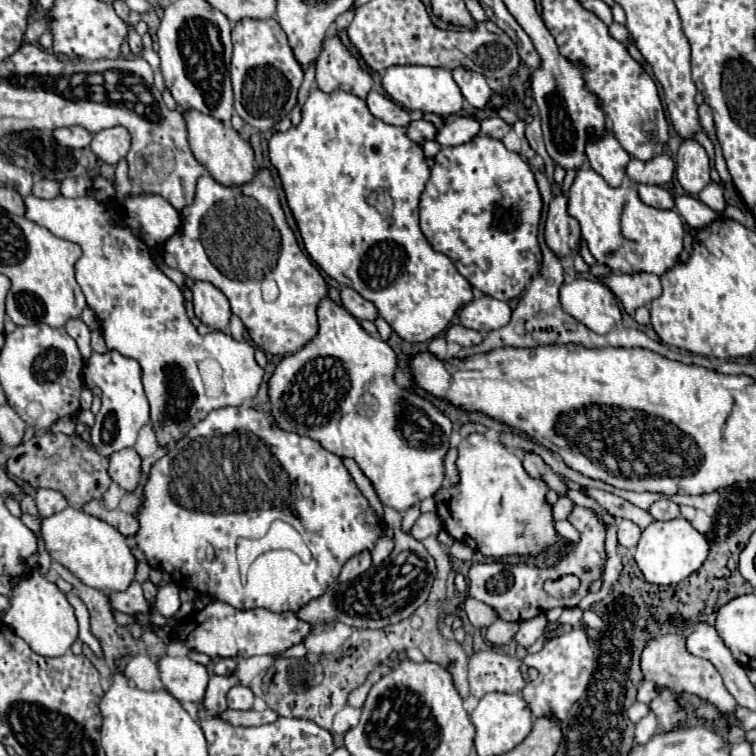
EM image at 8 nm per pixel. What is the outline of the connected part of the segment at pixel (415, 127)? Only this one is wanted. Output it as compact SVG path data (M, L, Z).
M417 120L417 122L411 122L407 126L409 138L415 140L417 144L423 144L425 140L433 140L435 132L437 132L437 128L431 122L425 122L425 120Z

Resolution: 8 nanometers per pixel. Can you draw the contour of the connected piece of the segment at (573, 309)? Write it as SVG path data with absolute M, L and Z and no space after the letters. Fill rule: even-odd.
M581 276L573 282L565 282L559 290L559 302L567 314L597 334L607 334L621 322L617 300L601 282Z

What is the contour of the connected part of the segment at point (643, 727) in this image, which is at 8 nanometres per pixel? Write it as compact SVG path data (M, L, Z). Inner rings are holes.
M649 712L649 714L635 726L635 742L637 742L637 744L645 744L645 742L653 736L655 728L657 728L655 714Z

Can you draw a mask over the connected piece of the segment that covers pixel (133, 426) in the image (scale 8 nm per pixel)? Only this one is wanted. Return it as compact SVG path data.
M107 350L105 354L93 352L83 370L83 380L87 388L99 386L103 390L103 406L95 416L95 426L91 428L91 444L103 456L109 458L111 452L133 446L139 430L149 422L149 402L141 384L141 368L137 360L131 360L119 352Z

